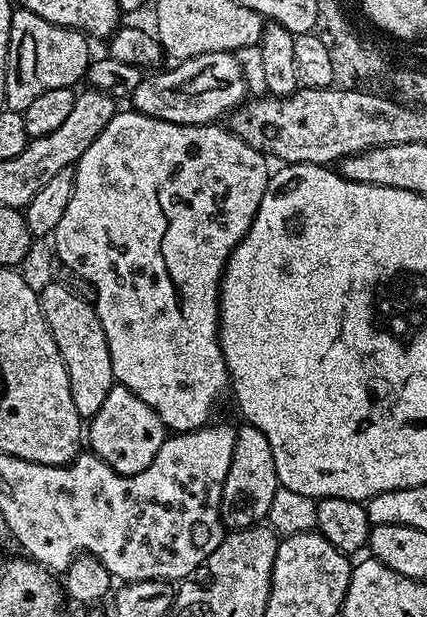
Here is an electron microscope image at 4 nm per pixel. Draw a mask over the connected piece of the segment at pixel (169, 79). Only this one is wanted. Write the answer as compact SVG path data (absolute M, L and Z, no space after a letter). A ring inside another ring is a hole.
M234 52L197 55L171 66L143 76L129 96L134 112L178 125L209 125L234 113L248 96L245 75Z

